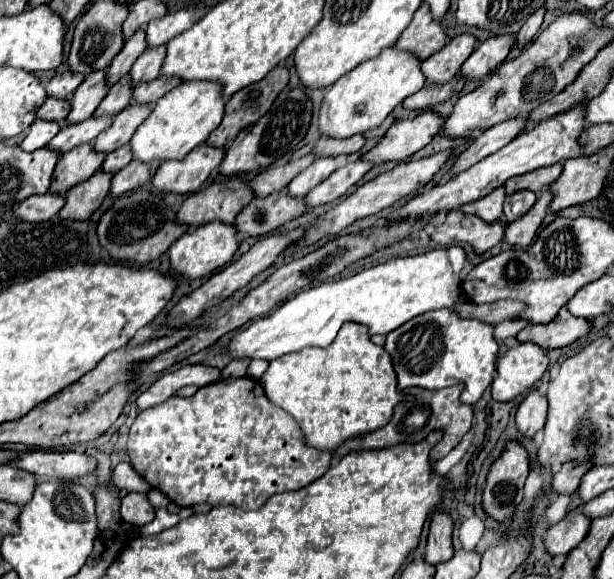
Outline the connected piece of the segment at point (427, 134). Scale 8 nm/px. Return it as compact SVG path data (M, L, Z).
M431 109L419 113L415 119L397 121L381 139L381 143L363 155L363 159L369 159L375 165L385 161L403 161L437 137L443 125L445 119Z

